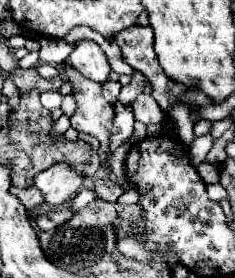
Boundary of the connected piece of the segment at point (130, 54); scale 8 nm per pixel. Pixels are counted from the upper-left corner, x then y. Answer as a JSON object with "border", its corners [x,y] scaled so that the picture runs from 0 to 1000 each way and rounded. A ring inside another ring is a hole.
{"border":[[[545,97],[536,112],[511,112],[494,133],[494,155],[519,176],[519,205],[528,219],[562,241],[562,248],[596,248],[647,299],[655,327],[647,349],[681,371],[681,385],[698,399],[715,399],[740,371],[715,342],[766,342],[783,327],[800,327],[791,313],[774,313],[766,299],[732,299],[723,284],[706,284],[689,241],[672,234],[672,212],[655,198],[655,119],[630,97]]]}

